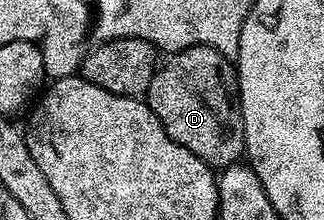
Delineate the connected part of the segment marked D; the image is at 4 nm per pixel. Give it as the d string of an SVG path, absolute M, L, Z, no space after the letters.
M189 46L169 55L154 71L144 100L156 112L164 132L210 167L225 168L243 161L246 137L238 102L238 71L216 48Z

